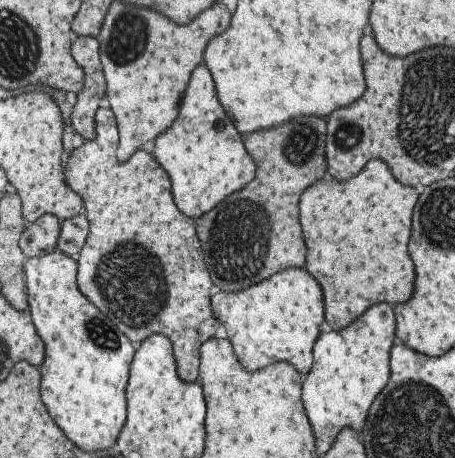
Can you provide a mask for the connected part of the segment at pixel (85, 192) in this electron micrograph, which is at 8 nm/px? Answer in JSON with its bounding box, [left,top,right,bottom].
[64,107,219,382]

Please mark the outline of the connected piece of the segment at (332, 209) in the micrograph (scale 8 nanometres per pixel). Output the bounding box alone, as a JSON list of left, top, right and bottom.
[299,160,417,330]

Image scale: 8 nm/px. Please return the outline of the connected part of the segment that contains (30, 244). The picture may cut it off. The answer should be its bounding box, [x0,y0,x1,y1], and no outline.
[18,214,60,259]

